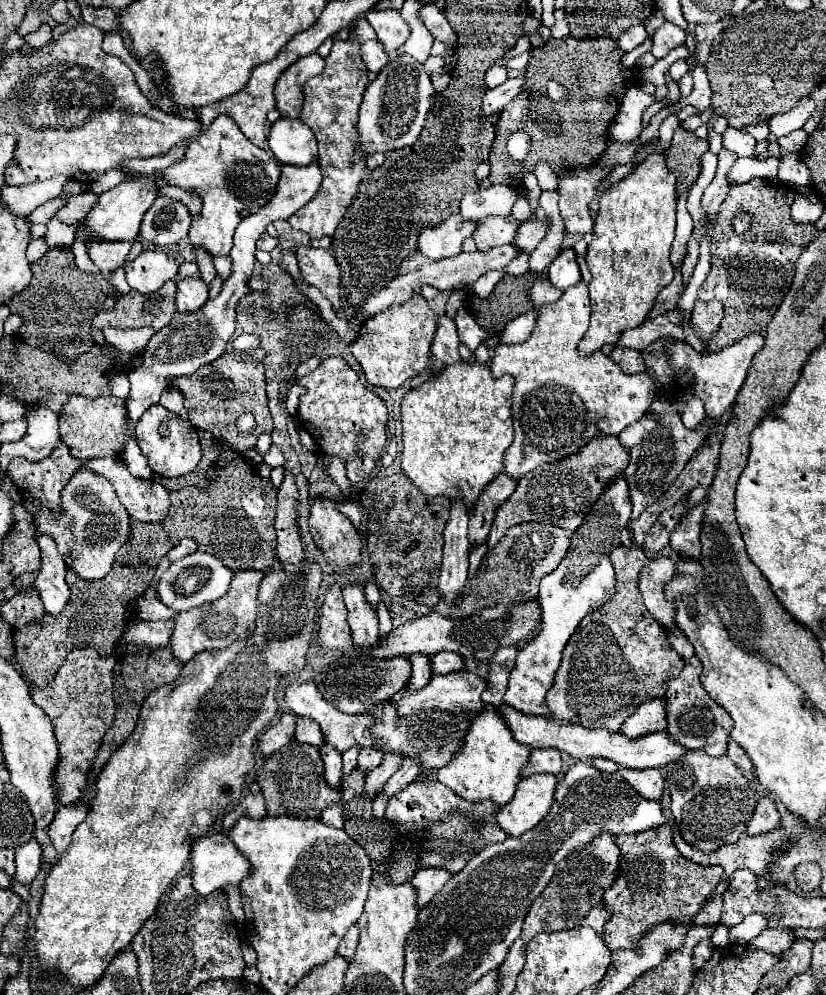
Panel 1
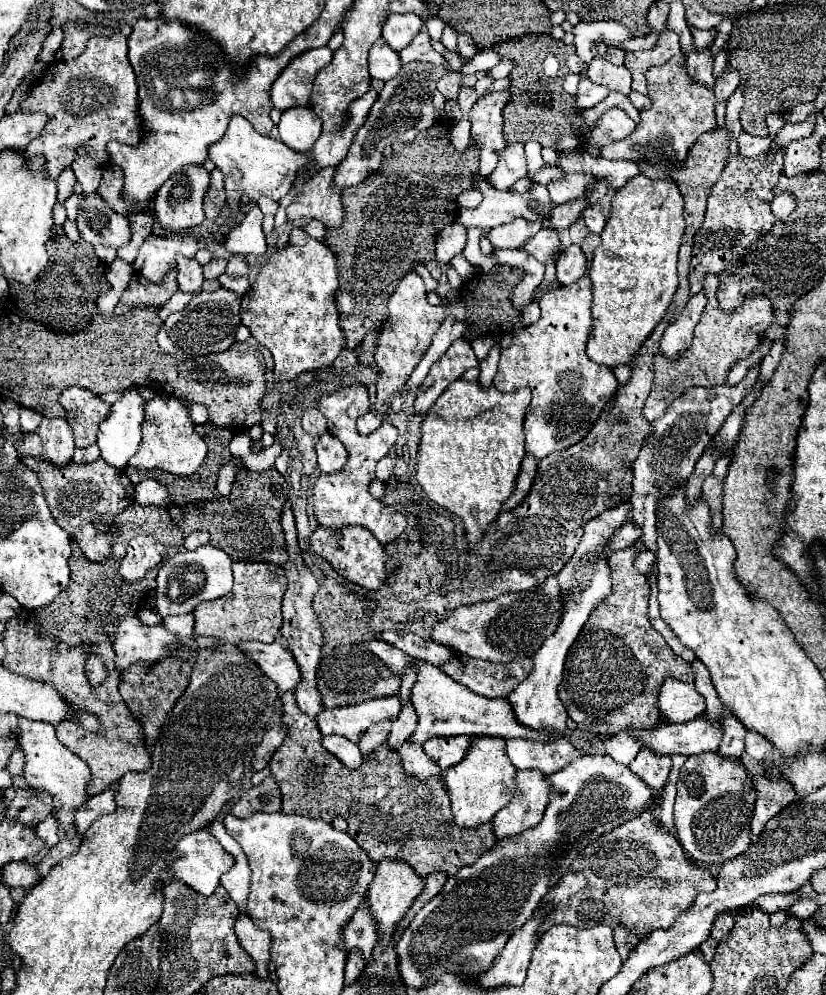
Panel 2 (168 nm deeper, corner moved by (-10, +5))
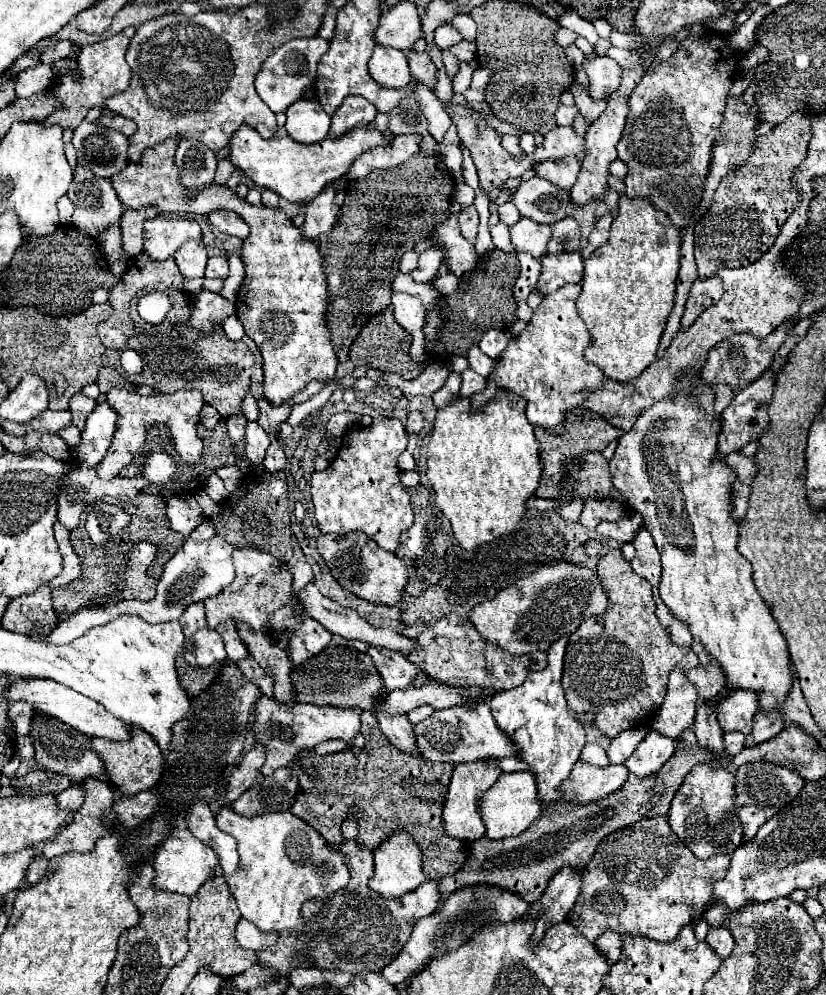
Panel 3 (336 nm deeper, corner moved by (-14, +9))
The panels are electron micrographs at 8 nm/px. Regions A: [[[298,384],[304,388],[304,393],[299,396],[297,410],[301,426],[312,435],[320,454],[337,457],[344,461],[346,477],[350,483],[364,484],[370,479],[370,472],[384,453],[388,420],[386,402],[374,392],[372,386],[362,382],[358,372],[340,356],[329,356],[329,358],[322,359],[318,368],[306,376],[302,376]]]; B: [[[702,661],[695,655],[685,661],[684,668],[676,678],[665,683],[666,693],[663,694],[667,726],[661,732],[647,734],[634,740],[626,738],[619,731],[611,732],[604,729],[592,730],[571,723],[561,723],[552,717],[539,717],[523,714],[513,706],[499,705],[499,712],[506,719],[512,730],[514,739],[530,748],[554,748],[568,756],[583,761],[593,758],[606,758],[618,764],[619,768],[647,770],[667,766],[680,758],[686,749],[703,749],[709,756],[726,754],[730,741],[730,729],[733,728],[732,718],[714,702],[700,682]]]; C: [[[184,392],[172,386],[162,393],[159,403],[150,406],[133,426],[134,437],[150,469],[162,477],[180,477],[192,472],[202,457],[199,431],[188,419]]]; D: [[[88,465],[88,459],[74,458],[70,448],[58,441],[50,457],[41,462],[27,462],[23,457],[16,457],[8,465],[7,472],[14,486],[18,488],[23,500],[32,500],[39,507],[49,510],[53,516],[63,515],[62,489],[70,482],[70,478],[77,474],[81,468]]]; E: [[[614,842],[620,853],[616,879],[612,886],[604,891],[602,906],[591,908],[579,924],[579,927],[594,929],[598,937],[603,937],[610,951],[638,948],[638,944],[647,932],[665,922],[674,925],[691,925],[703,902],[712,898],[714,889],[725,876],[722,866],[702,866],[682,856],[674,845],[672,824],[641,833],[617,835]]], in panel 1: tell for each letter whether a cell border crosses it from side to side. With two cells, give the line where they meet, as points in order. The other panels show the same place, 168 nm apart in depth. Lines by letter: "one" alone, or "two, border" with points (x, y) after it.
A: one
B: two, border (665, 730), (665, 733), (672, 740), (687, 748)
C: two, border (158, 403), (173, 411), (187, 419)
D: one
E: two, border (602, 906), (610, 914), (609, 920), (604, 927), (603, 936)

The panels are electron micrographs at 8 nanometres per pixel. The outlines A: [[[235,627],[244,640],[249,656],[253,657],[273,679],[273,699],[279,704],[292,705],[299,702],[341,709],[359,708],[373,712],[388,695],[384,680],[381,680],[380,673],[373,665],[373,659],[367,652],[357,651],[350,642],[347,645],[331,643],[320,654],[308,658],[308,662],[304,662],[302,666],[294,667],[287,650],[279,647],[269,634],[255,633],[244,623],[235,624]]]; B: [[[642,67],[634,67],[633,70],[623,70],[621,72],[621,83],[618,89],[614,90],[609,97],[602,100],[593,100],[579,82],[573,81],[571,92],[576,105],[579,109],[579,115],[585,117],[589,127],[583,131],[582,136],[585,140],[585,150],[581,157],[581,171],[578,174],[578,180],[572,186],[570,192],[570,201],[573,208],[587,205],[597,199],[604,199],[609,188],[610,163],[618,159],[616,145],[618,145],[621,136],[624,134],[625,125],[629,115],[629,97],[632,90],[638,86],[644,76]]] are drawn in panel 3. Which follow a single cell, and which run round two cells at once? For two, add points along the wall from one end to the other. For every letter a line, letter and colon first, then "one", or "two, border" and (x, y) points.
A: two, border (294, 667), (290, 675), (293, 694), (297, 701)
B: two, border (609, 97), (603, 111), (589, 126)

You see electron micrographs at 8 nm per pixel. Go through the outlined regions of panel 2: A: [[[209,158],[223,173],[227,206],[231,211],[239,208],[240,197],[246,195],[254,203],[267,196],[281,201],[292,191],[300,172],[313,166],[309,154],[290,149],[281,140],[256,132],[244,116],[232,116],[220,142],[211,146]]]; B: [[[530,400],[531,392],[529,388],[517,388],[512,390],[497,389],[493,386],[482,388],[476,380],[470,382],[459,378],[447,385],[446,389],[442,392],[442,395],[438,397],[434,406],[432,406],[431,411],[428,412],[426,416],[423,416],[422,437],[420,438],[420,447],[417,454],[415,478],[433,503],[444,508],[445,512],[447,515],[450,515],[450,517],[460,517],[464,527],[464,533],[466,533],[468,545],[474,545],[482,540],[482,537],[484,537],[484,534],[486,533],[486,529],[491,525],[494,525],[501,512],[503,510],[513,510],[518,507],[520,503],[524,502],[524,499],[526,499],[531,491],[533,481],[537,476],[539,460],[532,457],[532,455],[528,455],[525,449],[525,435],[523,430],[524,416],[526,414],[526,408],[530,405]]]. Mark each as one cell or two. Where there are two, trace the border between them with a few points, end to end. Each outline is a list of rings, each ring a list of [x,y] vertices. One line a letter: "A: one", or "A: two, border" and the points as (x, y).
A: one
B: two, border (526, 453), (520, 463), (515, 488), (502, 504), (503, 509)

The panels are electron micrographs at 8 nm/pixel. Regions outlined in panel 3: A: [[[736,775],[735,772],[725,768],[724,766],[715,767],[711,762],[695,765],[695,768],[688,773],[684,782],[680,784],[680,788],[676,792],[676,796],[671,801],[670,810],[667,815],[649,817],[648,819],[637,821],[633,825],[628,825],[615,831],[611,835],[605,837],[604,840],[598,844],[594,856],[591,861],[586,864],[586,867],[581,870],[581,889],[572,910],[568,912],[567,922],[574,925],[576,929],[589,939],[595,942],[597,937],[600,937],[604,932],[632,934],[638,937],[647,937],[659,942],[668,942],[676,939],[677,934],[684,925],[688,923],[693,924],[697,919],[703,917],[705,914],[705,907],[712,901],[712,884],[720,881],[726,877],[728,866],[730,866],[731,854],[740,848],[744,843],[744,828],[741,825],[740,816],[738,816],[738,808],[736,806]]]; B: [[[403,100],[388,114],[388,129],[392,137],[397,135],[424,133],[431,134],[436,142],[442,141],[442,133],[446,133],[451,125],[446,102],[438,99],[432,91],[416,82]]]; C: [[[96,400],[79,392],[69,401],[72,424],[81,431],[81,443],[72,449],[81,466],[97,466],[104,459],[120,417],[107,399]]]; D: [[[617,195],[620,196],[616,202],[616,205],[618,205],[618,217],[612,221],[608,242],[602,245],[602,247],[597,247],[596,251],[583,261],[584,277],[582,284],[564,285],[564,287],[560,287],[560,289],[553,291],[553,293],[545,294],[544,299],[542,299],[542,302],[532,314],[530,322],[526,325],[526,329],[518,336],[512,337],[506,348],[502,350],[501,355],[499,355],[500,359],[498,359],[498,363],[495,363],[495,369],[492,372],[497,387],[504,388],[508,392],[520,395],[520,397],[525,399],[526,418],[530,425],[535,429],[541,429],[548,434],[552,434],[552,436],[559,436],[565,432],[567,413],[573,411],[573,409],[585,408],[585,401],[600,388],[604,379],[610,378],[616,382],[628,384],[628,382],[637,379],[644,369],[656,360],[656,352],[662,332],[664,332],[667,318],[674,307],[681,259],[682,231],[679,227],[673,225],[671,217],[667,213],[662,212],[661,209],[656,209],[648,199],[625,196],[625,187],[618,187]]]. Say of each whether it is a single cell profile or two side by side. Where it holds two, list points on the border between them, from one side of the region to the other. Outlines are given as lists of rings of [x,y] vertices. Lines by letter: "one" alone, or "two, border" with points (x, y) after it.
A: two, border (667, 815), (671, 830), (695, 856), (706, 859), (718, 853), (730, 855)
B: two, border (410, 92), (418, 102), (420, 112), (427, 121), (428, 130)
C: two, border (98, 403), (87, 417), (81, 432)
D: two, border (582, 284), (575, 304), (590, 337), (583, 356), (607, 377)

